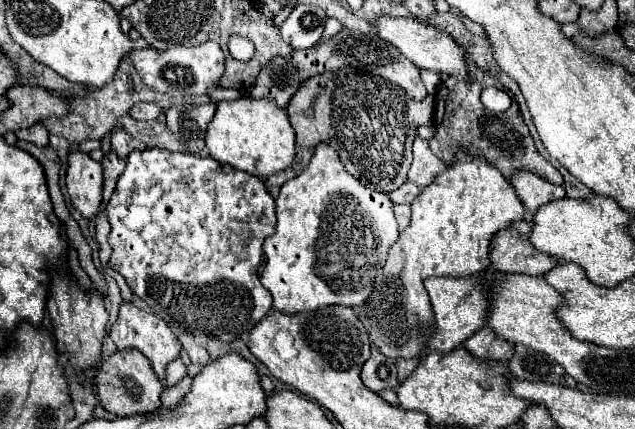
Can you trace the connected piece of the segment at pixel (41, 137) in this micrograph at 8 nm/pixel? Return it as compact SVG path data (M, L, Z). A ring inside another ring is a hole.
M36 123L36 125L28 127L28 129L20 129L20 131L16 131L16 135L18 135L18 139L30 141L30 143L34 143L38 147L48 145L48 131L46 131L46 127L42 123Z

